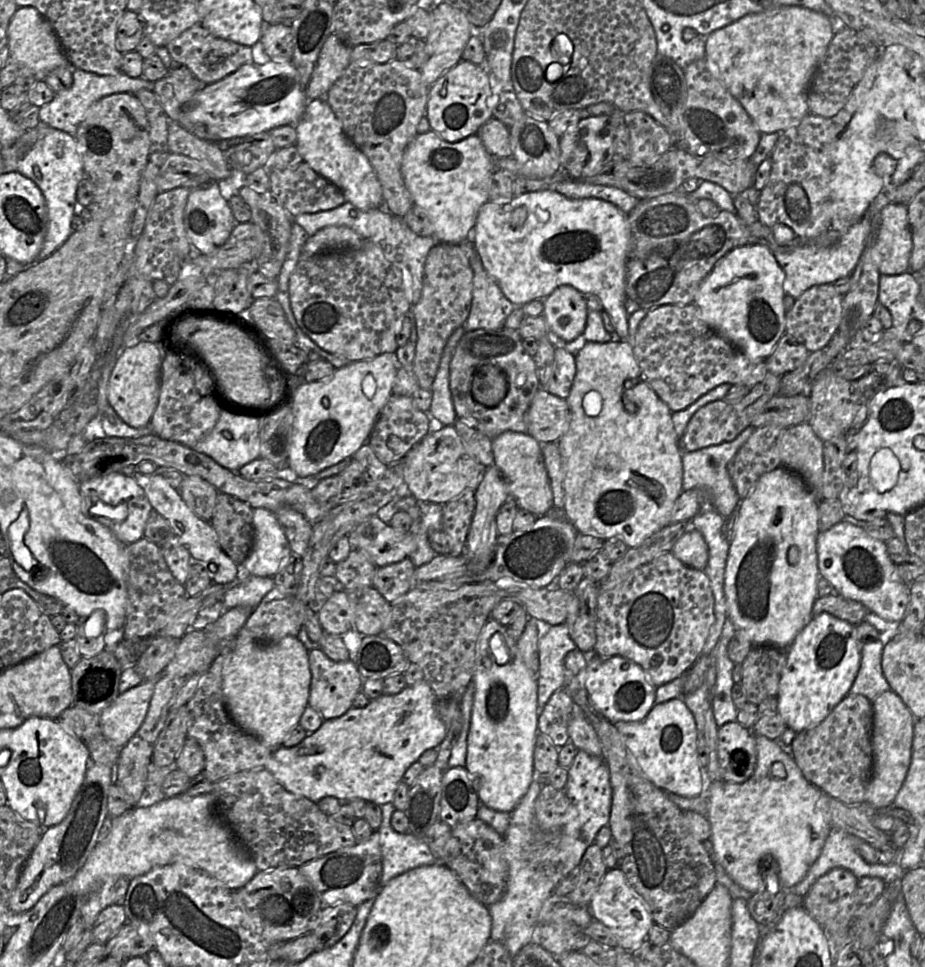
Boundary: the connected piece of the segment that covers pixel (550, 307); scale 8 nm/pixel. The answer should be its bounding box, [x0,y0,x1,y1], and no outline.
[543,285,588,343]

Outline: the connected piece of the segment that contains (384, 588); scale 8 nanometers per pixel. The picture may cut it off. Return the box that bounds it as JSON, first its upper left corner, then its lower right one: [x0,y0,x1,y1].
[373,558,416,602]

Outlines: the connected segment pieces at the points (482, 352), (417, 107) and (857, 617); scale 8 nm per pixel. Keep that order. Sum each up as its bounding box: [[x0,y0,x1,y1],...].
[[449,327,540,439],[327,58,429,217],[812,593,869,625]]

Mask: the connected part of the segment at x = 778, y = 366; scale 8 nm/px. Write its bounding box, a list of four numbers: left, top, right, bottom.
[766,335,809,376]

